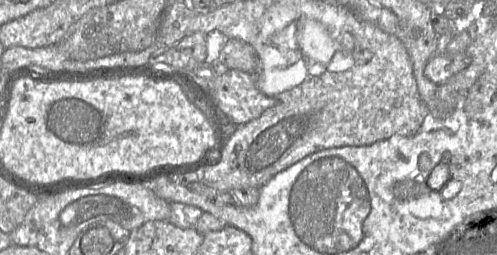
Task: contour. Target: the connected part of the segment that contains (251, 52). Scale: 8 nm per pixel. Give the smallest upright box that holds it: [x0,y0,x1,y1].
[217,39,260,74]

